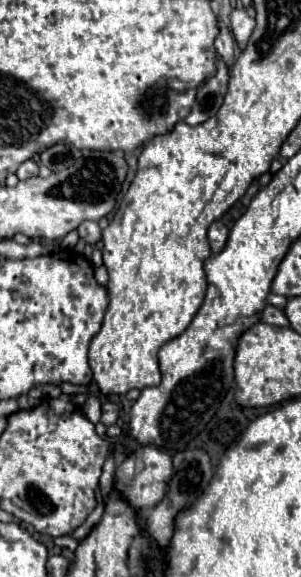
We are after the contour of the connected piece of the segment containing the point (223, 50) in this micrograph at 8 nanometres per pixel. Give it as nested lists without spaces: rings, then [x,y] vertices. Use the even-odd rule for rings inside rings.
[[[220,30],[218,38],[216,38],[216,52],[220,54],[220,58],[226,62],[228,70],[232,68],[234,64],[234,38],[230,34],[230,30]]]

